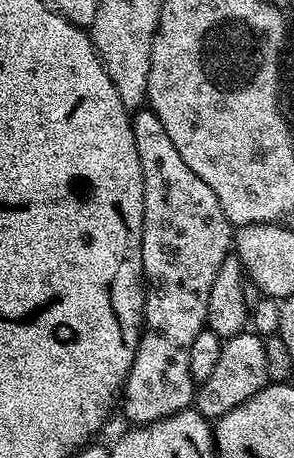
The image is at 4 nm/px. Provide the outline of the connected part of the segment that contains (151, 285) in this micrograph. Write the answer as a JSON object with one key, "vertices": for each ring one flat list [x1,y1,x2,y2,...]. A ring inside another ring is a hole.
{"vertices":[[150,108,134,111,131,114,131,127,143,177,141,252,145,279,145,325,139,336,139,347,129,368,129,376,123,384,121,410,123,406,128,423,146,424,173,416,194,403,197,384,189,372,189,348,193,348,193,340,197,340,206,327,209,291,213,289,213,280,217,276,217,268,221,268,221,260,232,253,233,227,225,212,221,212,221,204,217,196,213,196,213,188,209,188,209,184,205,184,205,180,201,180,201,176,197,176,197,172,193,172,185,160,181,160,181,152,177,152,161,120,157,120]]}

